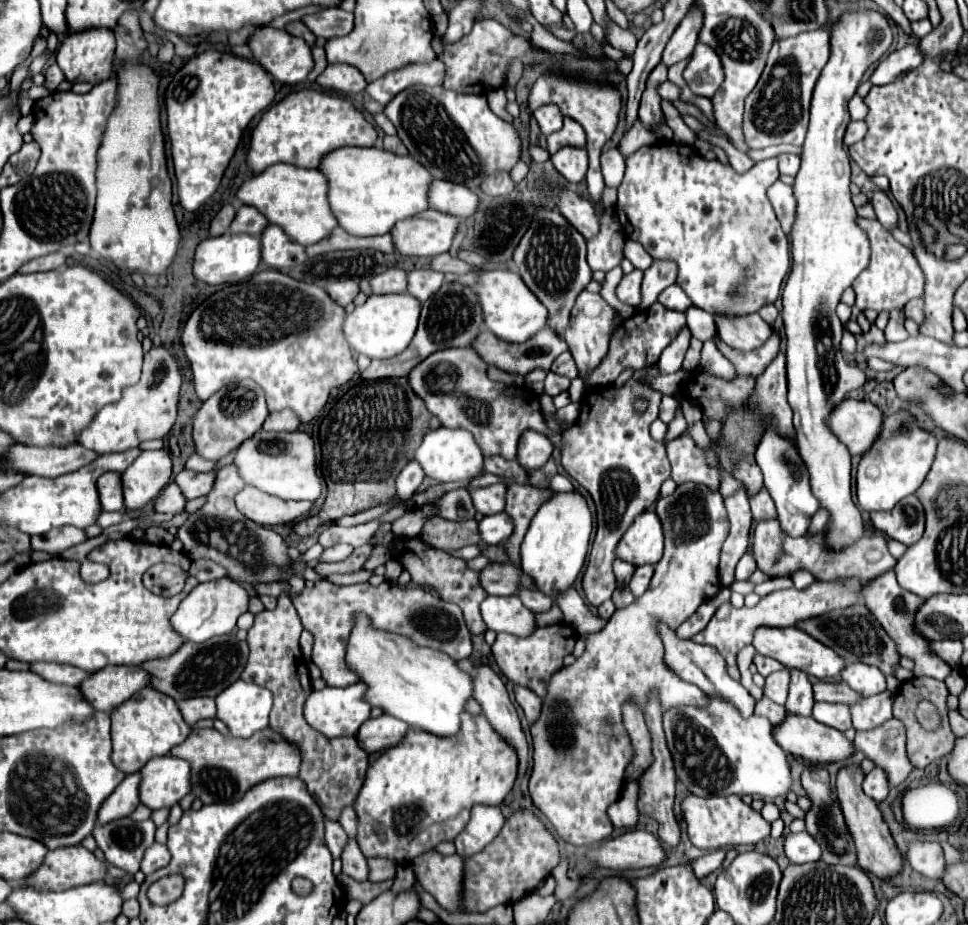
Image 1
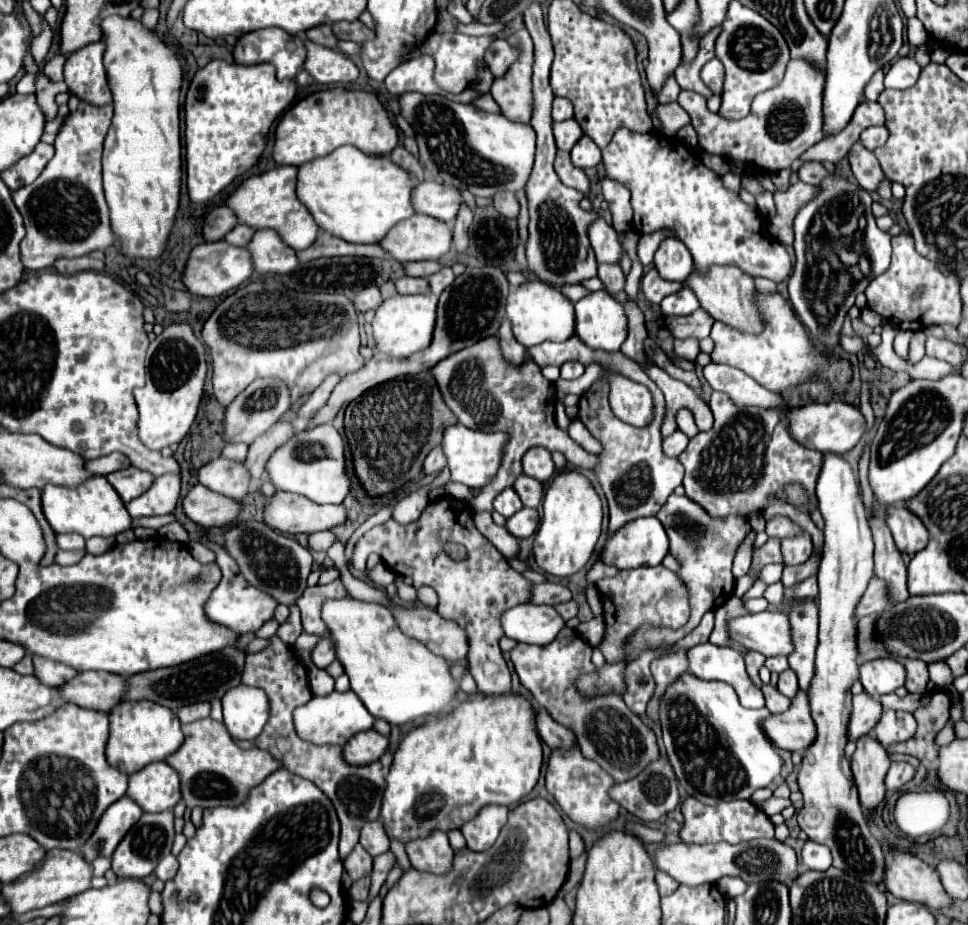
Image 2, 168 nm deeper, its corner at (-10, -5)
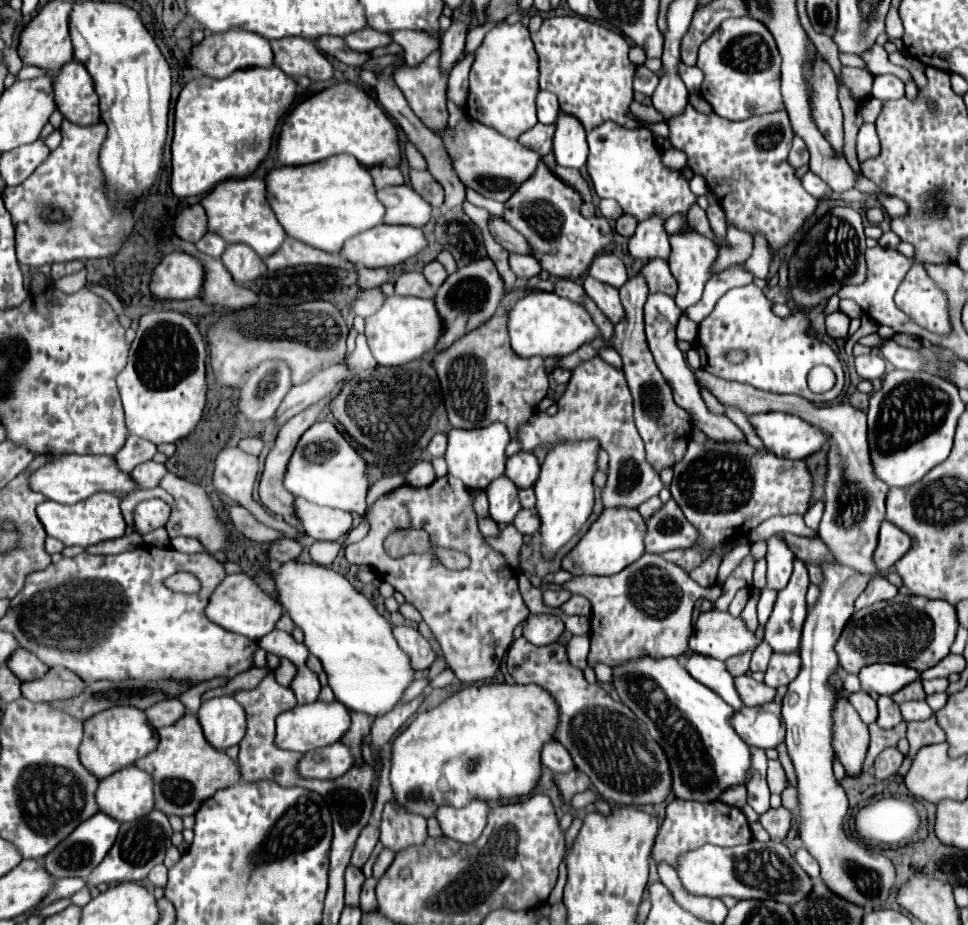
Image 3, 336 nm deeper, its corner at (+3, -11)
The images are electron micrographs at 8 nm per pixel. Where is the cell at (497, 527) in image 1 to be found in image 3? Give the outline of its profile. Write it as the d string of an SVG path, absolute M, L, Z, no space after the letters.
M521 510L515 520L513 520L515 528L521 532L521 534L535 534L537 528L541 528L541 520L537 520L537 510Z

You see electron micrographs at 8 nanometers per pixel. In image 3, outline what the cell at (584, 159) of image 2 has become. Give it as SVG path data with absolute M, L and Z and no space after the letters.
M559 112L557 130L553 136L553 152L559 166L565 168L583 168L587 162L587 140L585 140L585 128L581 128L579 120L573 120L573 116L565 116L565 112Z

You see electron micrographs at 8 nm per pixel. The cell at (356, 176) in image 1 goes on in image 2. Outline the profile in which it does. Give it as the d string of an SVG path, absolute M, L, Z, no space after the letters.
M340 146L332 154L322 156L298 168L298 190L296 192L302 204L306 204L306 208L310 210L310 214L314 216L314 220L324 232L336 234L346 242L372 244L372 242L382 242L382 238L390 232L392 226L414 216L414 206L412 206L414 184L418 184L418 180L410 172L394 164L390 158L366 156L358 148Z

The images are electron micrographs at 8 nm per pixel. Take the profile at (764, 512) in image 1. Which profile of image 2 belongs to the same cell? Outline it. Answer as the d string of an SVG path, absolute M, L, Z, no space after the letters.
M772 516L766 520L766 534L776 538L790 538L798 534L798 524L794 524L788 516Z

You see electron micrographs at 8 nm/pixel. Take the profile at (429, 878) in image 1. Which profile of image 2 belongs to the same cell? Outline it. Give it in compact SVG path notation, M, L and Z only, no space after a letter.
M434 832L428 838L408 842L406 852L412 866L420 872L448 874L454 864L454 850L444 832Z

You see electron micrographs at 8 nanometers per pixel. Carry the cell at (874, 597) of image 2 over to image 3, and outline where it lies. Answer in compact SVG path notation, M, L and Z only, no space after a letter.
M883 576L875 578L875 580L869 582L869 586L865 588L865 592L857 598L855 610L865 608L865 606L869 606L873 602L879 602L879 600L891 600L893 596L897 596L897 592L899 592L899 588L893 586L887 578L883 578Z

